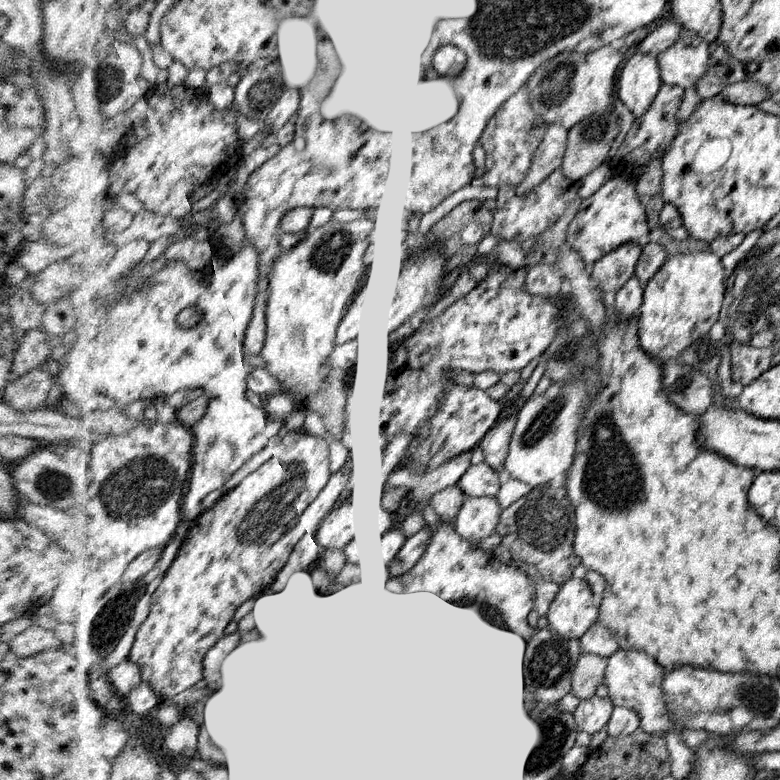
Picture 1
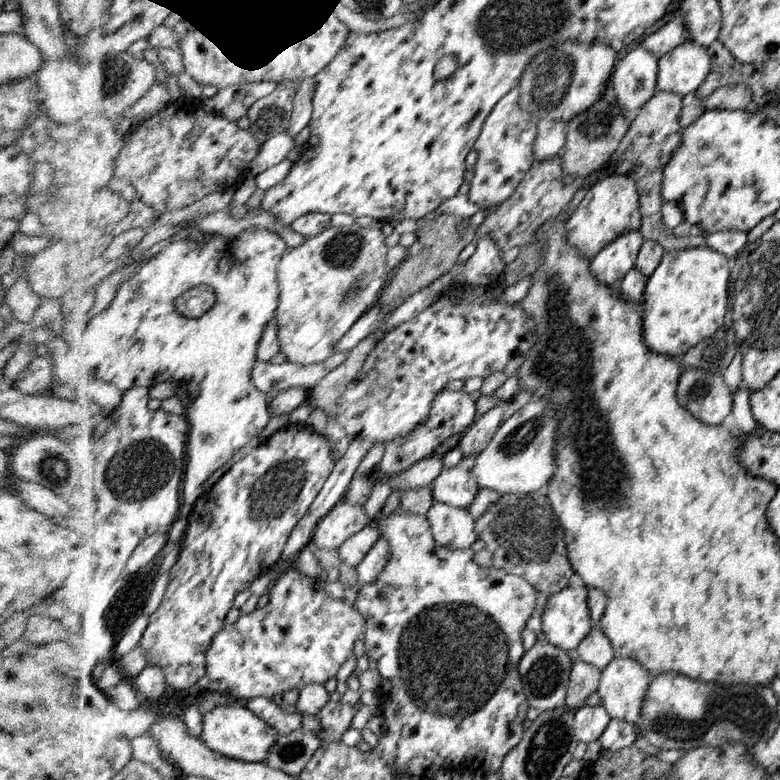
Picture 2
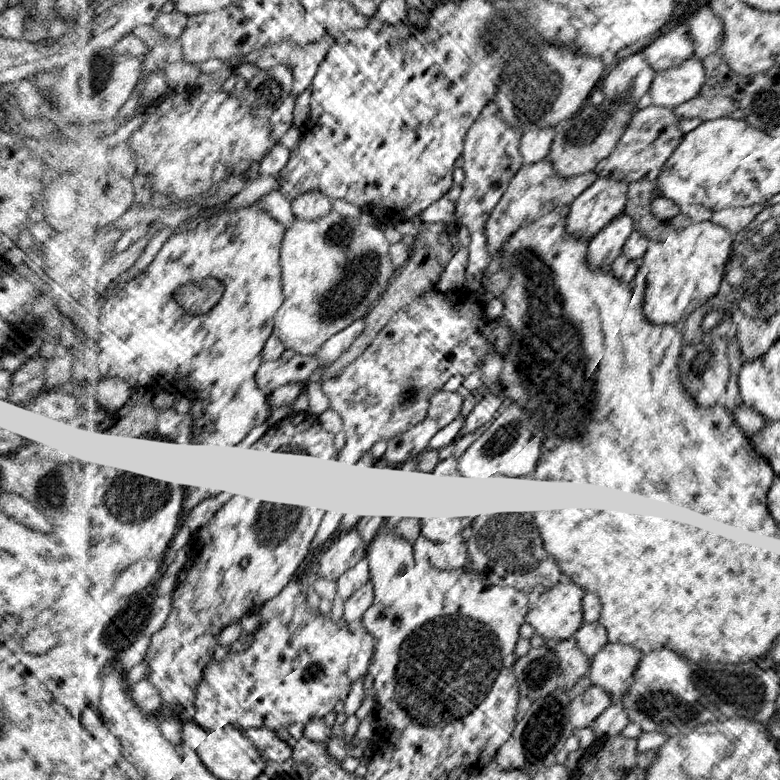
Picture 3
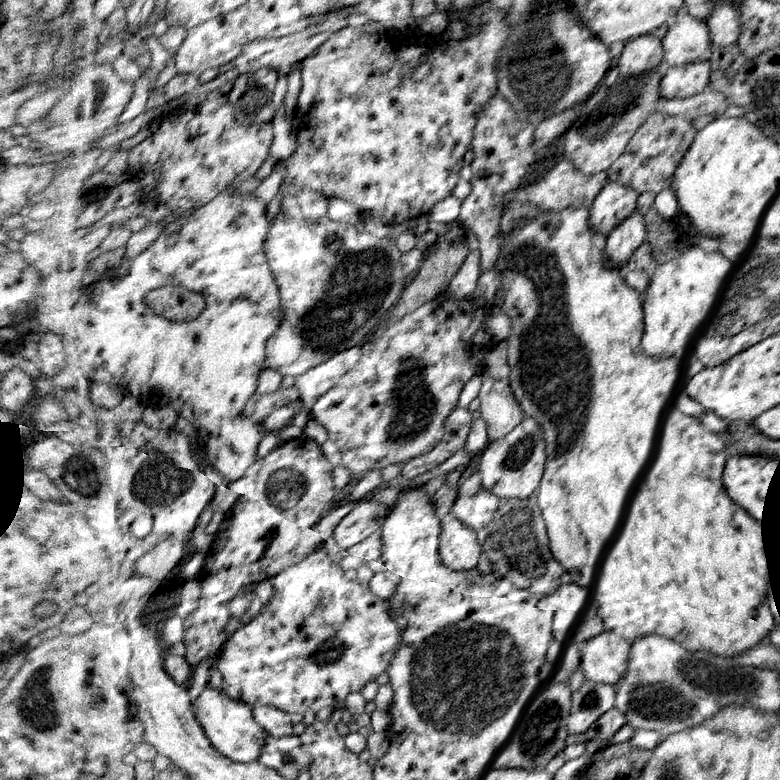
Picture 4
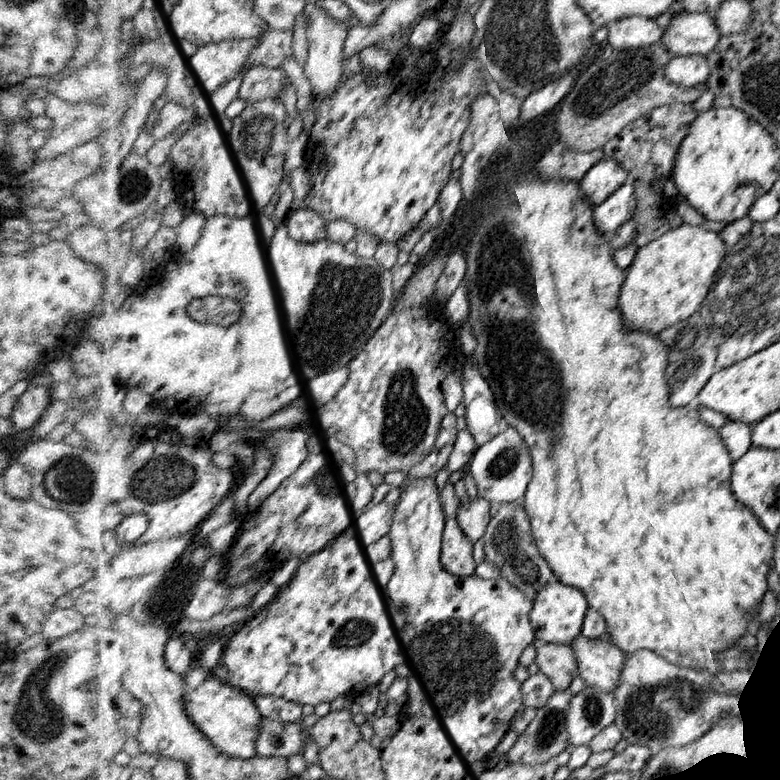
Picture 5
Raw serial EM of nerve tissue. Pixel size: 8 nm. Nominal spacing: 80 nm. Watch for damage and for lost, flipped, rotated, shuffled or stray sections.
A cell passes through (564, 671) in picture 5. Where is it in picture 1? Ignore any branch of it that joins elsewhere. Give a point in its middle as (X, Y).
(590, 672)

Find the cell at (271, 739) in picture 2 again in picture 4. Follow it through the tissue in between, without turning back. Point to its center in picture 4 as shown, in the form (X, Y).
(232, 727)

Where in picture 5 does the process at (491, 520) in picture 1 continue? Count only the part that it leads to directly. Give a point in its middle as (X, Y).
(457, 551)

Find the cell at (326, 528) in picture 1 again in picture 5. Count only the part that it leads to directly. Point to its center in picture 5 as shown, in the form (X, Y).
(374, 525)

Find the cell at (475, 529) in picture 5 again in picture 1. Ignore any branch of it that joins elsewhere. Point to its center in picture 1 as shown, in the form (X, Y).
(480, 480)

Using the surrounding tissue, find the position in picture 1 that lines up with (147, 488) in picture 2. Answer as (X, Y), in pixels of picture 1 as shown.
(144, 504)

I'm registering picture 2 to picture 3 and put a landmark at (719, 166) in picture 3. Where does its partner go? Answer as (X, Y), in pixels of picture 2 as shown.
(728, 165)

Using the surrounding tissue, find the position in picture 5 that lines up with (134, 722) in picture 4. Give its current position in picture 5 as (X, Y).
(127, 722)

